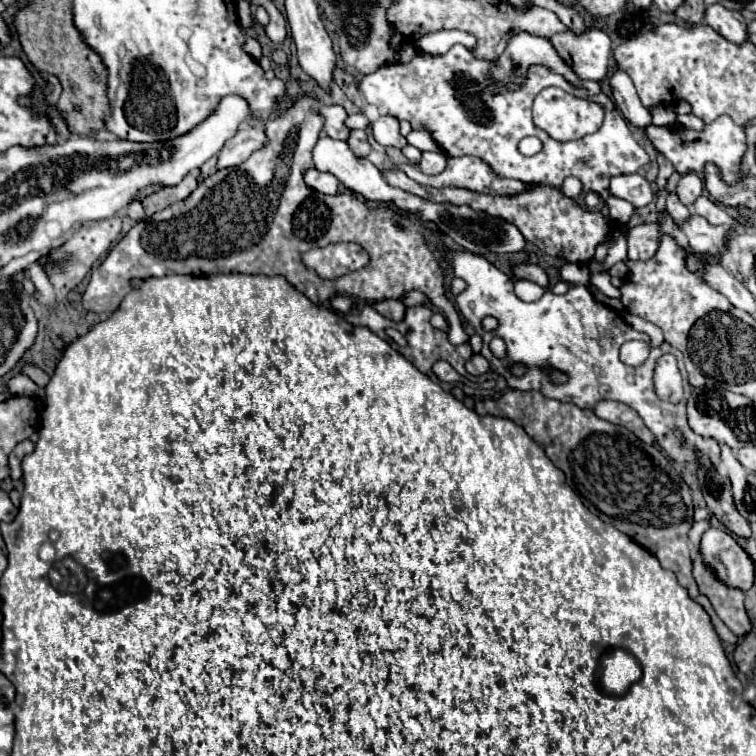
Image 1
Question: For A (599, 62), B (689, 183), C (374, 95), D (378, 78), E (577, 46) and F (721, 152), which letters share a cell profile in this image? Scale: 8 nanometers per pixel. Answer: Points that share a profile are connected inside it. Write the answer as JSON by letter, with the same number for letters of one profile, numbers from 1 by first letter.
{"A":1,"B":2,"C":3,"D":3,"E":1,"F":4}

